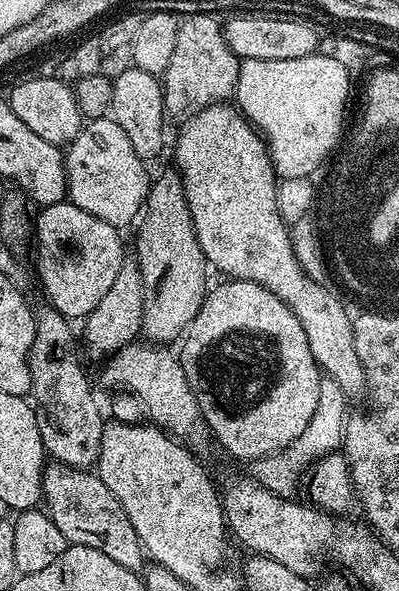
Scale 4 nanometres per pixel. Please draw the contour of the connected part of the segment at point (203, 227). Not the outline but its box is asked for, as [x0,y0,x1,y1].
[174,103,368,403]

